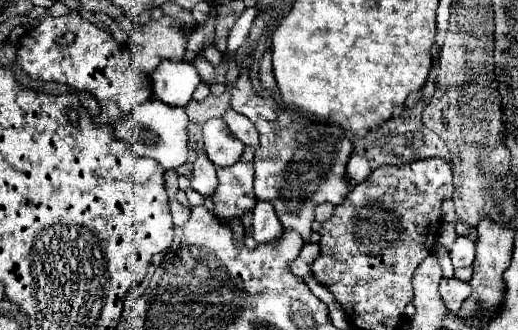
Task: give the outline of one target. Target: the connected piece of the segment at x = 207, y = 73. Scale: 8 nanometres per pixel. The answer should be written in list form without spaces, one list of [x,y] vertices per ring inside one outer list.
[[[202,51],[196,55],[196,69],[198,69],[198,73],[200,73],[200,77],[204,79],[204,81],[208,81],[208,83],[212,83],[212,79],[214,79],[214,67],[210,65],[210,63],[206,63],[206,59],[204,59],[204,55],[202,55]]]

